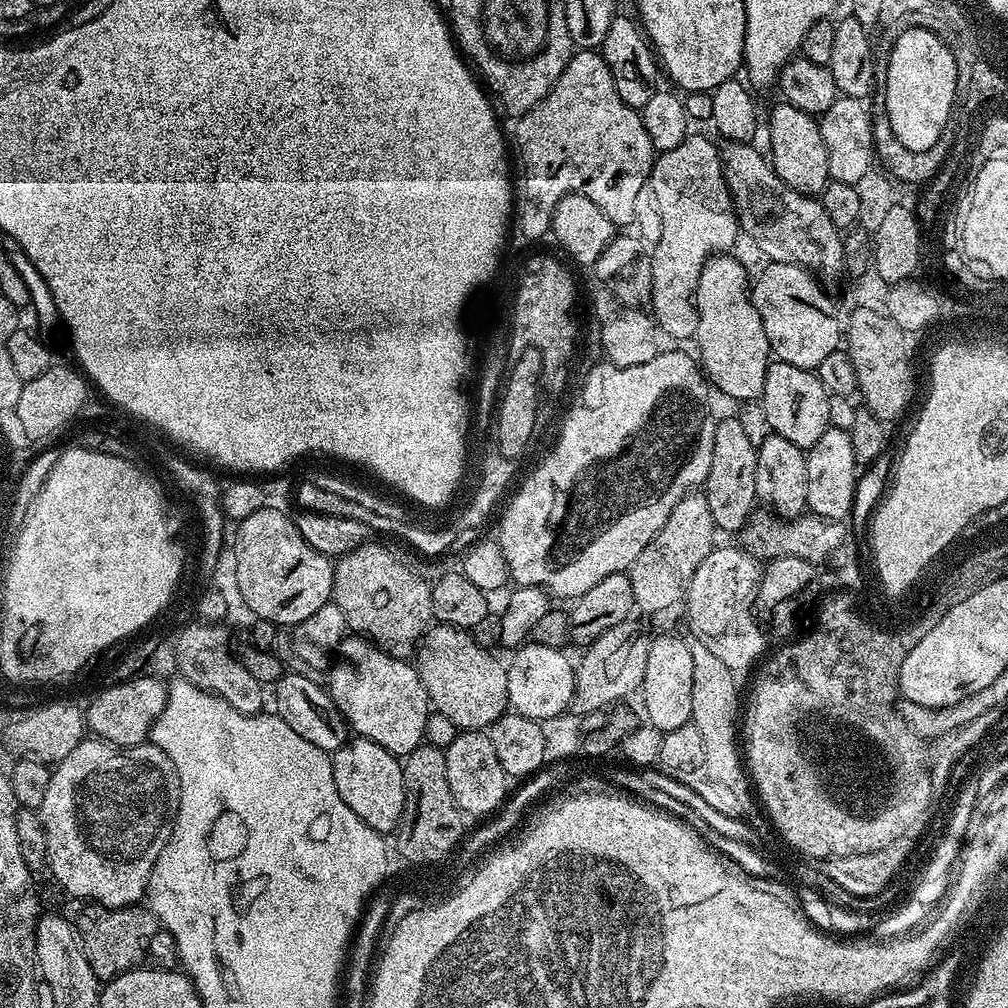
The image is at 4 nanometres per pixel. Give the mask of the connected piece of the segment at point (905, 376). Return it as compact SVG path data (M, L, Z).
M854 308L846 316L846 351L858 374L858 396L863 407L885 422L891 422L908 408L916 388L916 364L912 361L913 337L897 328L883 311Z

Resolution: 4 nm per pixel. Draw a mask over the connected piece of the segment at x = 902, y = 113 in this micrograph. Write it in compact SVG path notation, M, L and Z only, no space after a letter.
M908 28L892 44L888 52L888 69L882 72L884 108L896 143L906 150L930 150L956 105L956 61L958 56L943 37L928 28Z

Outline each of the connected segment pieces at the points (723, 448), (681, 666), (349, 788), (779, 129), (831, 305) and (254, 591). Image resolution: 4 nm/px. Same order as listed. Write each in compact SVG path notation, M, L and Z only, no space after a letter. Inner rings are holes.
M735 415L728 416L725 420L717 419L714 430L714 458L710 458L710 474L703 482L702 491L706 502L710 502L710 515L721 533L738 531L747 520L752 507L757 507L754 486L757 447L742 431L742 422Z
M652 636L650 655L646 658L646 674L642 685L644 712L647 723L660 732L678 730L678 726L689 723L690 689L694 686L694 658L692 644L680 636Z
M363 738L349 739L334 753L331 753L332 769L334 770L334 786L338 786L338 794L342 798L342 802L346 802L346 806L350 806L350 810L354 810L354 814L358 814L358 818L362 818L362 822L366 822L366 826L370 826L381 834L395 833L400 826L400 819L404 813L404 803L406 802L406 790L404 789L404 765L391 752L385 750L382 746L378 746L373 740L365 740Z
M777 102L772 108L772 113L766 116L766 132L768 128L768 148L772 169L794 190L798 190L803 196L819 197L827 186L828 151L826 142L822 142L822 130L819 119L806 110L798 110L798 106L790 106L783 102Z
M768 262L765 265L757 276L755 273L750 291L758 318L762 318L762 326L766 330L771 355L782 362L790 362L790 366L814 370L829 354L834 354L841 347L842 320L836 317L838 305L826 291L825 285L807 268L790 262Z
M265 506L254 511L254 514L250 514L249 517L246 517L246 519L240 523L237 523L234 529L236 529L236 541L234 541L233 544L231 541L230 550L234 554L234 561L237 562L237 593L239 598L244 599L245 606L253 612L251 615L255 617L255 619L268 620L270 623L277 626L295 626L306 622L306 618L310 618L310 614L316 613L317 610L322 610L322 606L326 606L330 603L332 600L332 583L334 582L334 574L332 573L334 567L333 561L307 542L306 538L299 532L297 521L293 519L292 516L291 518L288 517L280 508Z

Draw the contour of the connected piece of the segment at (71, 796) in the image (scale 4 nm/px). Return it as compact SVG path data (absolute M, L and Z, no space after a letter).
M85 738L66 758L52 768L46 798L38 813L45 826L47 867L57 885L69 897L101 904L107 908L136 906L145 899L148 879L174 830L180 809L178 770L164 751L151 742L133 748L118 748L99 738Z

